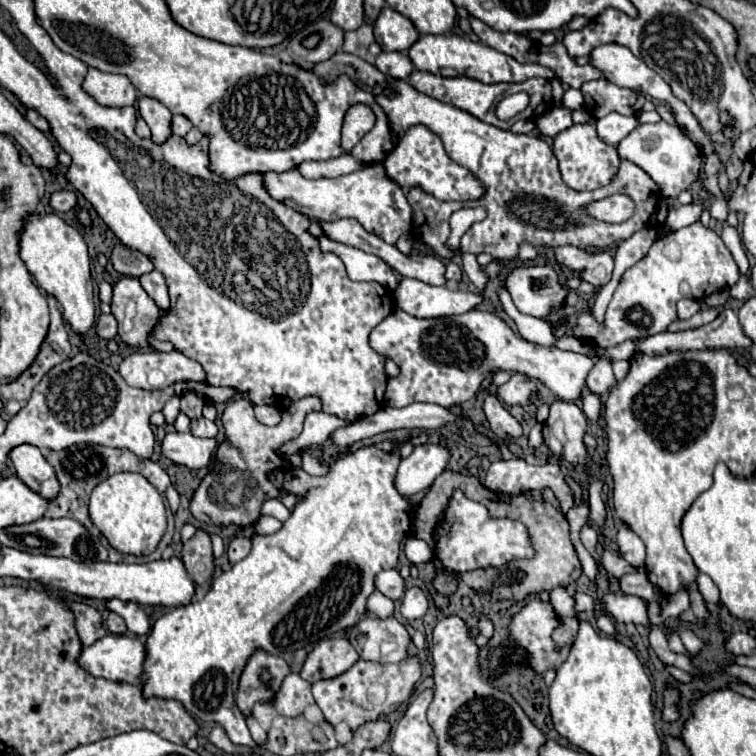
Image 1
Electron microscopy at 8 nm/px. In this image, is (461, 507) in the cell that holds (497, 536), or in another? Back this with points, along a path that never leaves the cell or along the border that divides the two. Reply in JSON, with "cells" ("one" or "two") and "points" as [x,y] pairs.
{"cells":"one","points":[[481,533]]}

